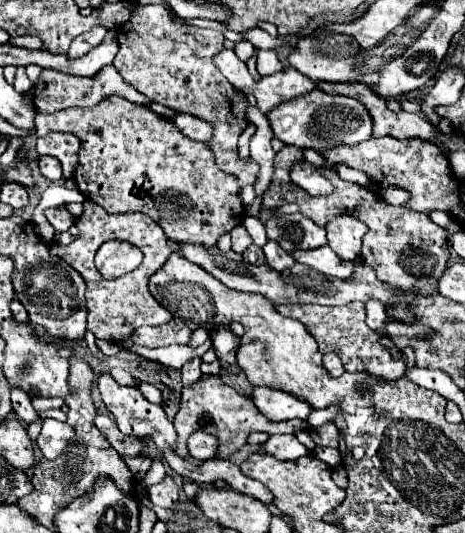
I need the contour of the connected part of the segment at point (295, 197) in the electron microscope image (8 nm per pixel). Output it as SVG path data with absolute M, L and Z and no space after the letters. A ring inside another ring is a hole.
M285 146L277 154L275 176L273 176L271 186L263 194L263 206L279 208L283 204L295 202L295 204L299 204L301 214L309 216L319 226L325 226L331 218L335 218L339 214L349 214L353 218L363 220L369 226L369 232L363 238L363 260L367 260L367 264L371 264L375 268L375 272L379 272L379 278L388 282L391 289L399 294L393 306L386 310L385 323L389 323L391 320L401 320L405 324L411 324L415 318L407 309L405 294L435 293L435 282L443 274L443 268L447 268L447 260L449 260L445 228L433 224L429 216L423 216L419 212L415 214L407 208L379 202L379 198L373 192L369 192L357 184L339 180L339 176L335 172L331 172L329 168L321 170L321 172L335 184L335 192L331 196L319 196L319 198L307 196L307 192L303 192L289 180L291 164L295 164L295 160L301 160L301 158L303 158L303 154L295 146Z

